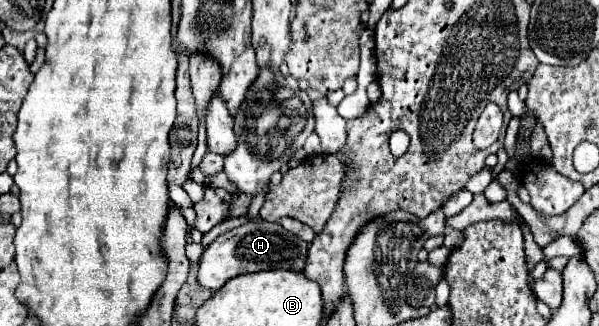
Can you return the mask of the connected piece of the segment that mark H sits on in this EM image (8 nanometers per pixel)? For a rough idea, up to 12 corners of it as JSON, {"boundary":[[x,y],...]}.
{"boundary":[[278,223],[222,233],[198,261],[198,283],[266,269],[304,269],[308,243]]}

